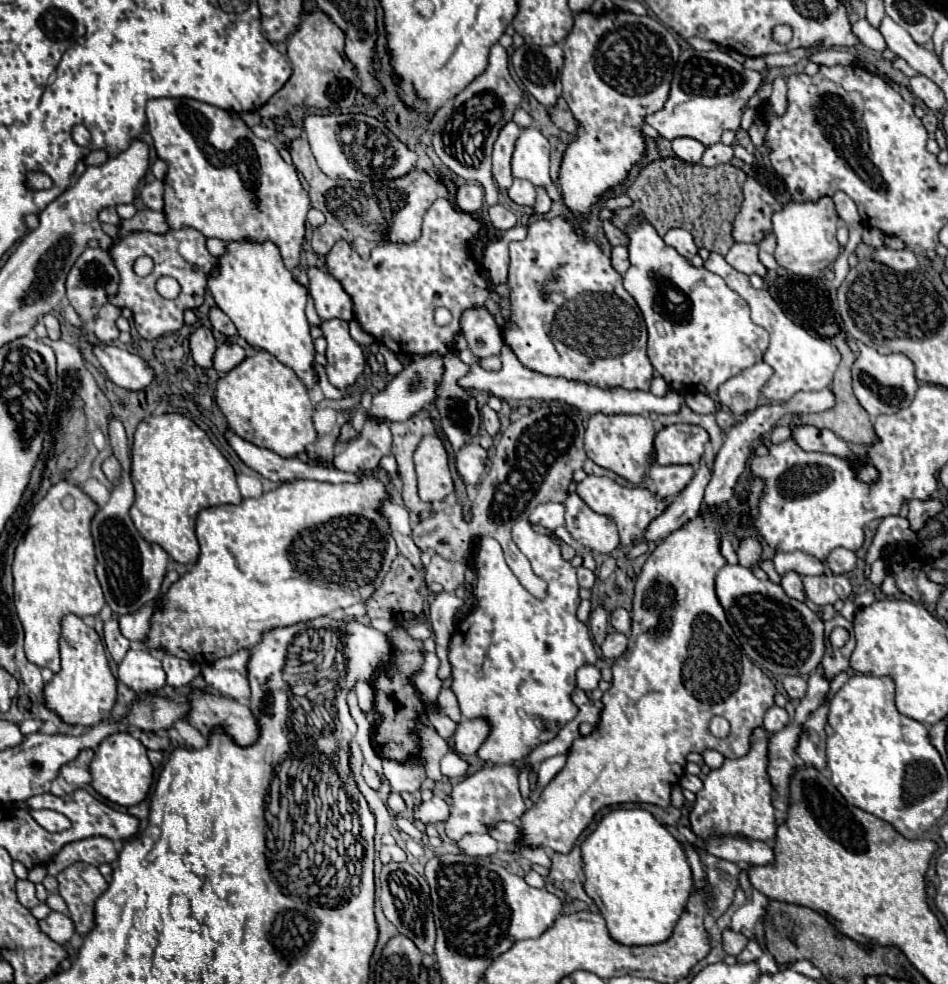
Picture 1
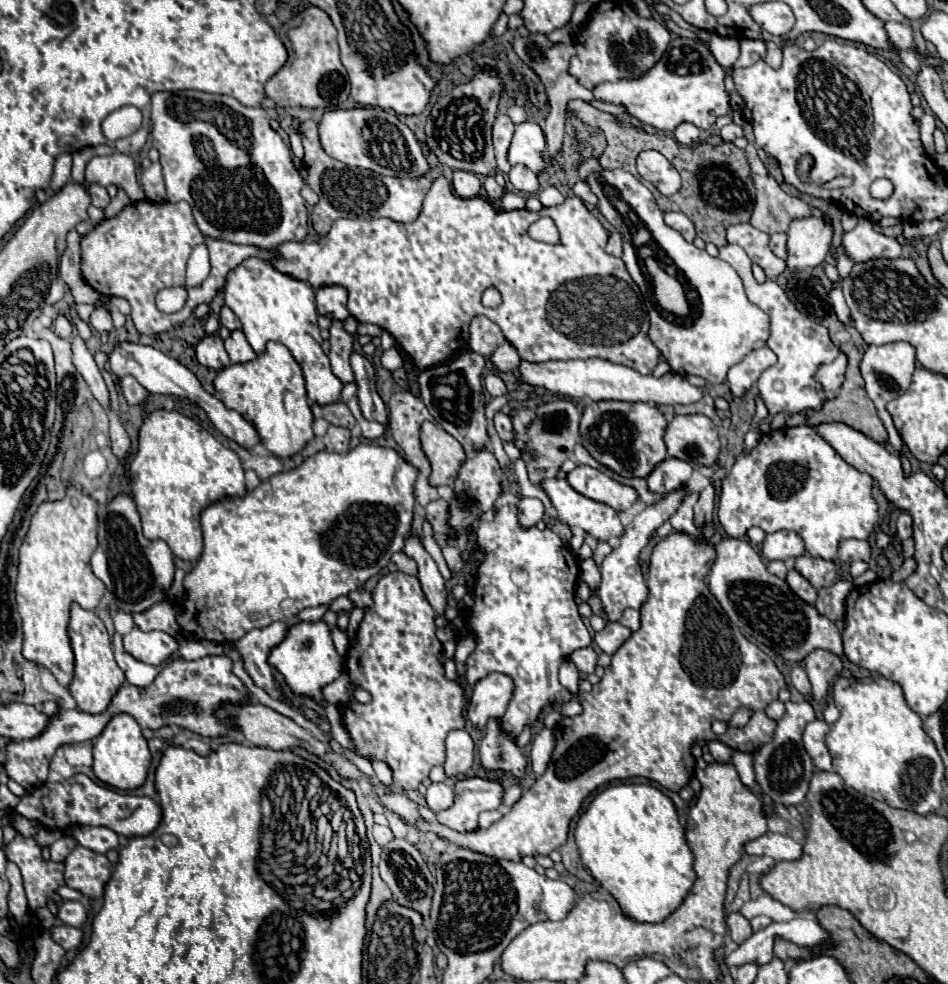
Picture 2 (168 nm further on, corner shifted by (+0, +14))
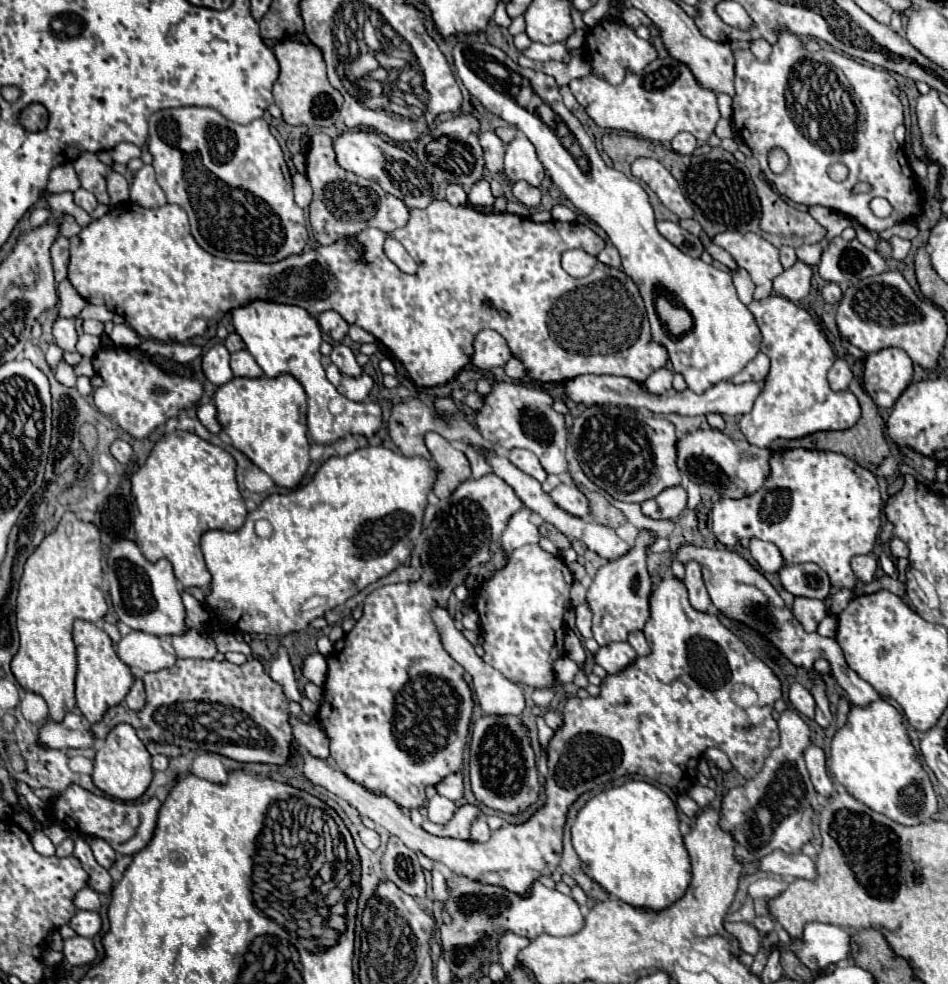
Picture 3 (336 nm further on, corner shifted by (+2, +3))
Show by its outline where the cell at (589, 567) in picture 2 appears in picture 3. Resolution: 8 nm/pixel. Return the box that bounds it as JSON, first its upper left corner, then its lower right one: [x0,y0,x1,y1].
[576,603,592,639]

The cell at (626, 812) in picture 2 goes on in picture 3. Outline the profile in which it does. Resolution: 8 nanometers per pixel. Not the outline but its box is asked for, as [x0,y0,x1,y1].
[572,781,690,911]

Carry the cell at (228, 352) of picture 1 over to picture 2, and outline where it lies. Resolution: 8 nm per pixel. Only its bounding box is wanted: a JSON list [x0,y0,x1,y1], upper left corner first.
[224,330,256,364]

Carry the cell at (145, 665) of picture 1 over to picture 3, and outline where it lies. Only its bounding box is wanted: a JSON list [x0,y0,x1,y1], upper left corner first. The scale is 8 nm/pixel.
[118,631,176,671]

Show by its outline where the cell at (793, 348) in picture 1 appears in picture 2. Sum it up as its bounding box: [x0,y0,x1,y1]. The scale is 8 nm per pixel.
[718,244,838,432]

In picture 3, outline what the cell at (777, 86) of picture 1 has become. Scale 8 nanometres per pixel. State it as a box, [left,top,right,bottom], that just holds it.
[750,39,772,61]

